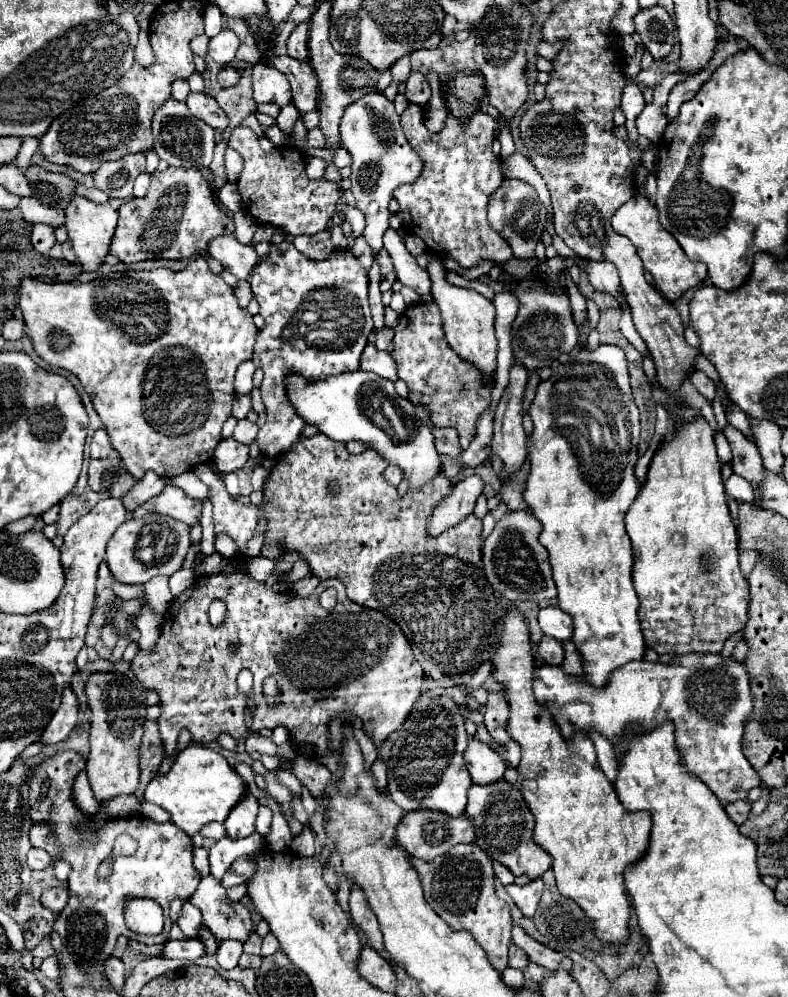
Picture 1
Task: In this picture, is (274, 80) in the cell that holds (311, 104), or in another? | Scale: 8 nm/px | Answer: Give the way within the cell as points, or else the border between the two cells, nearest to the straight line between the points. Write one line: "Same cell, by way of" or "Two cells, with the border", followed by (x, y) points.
Two cells, with the border (264, 62), (268, 67), (273, 67), (274, 69), (280, 70), (288, 78), (288, 81), (290, 82), (292, 88), (293, 103)

